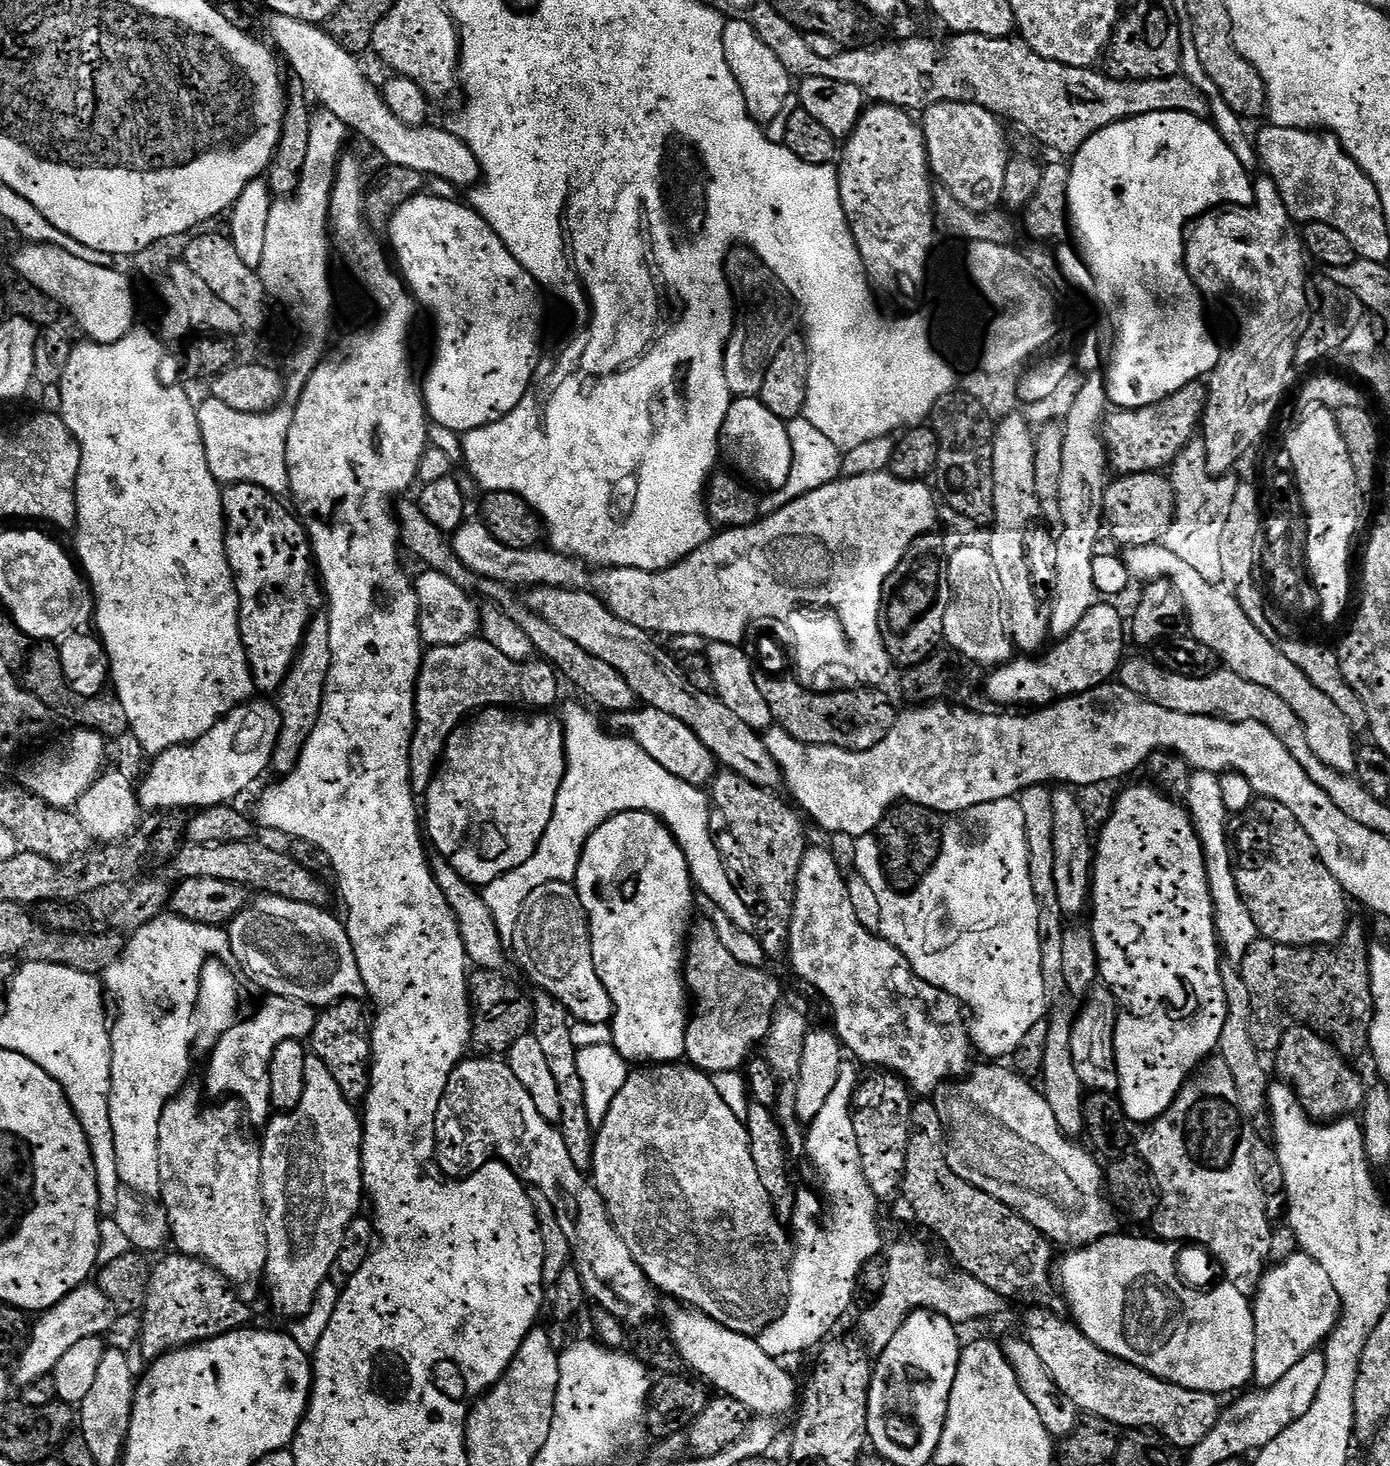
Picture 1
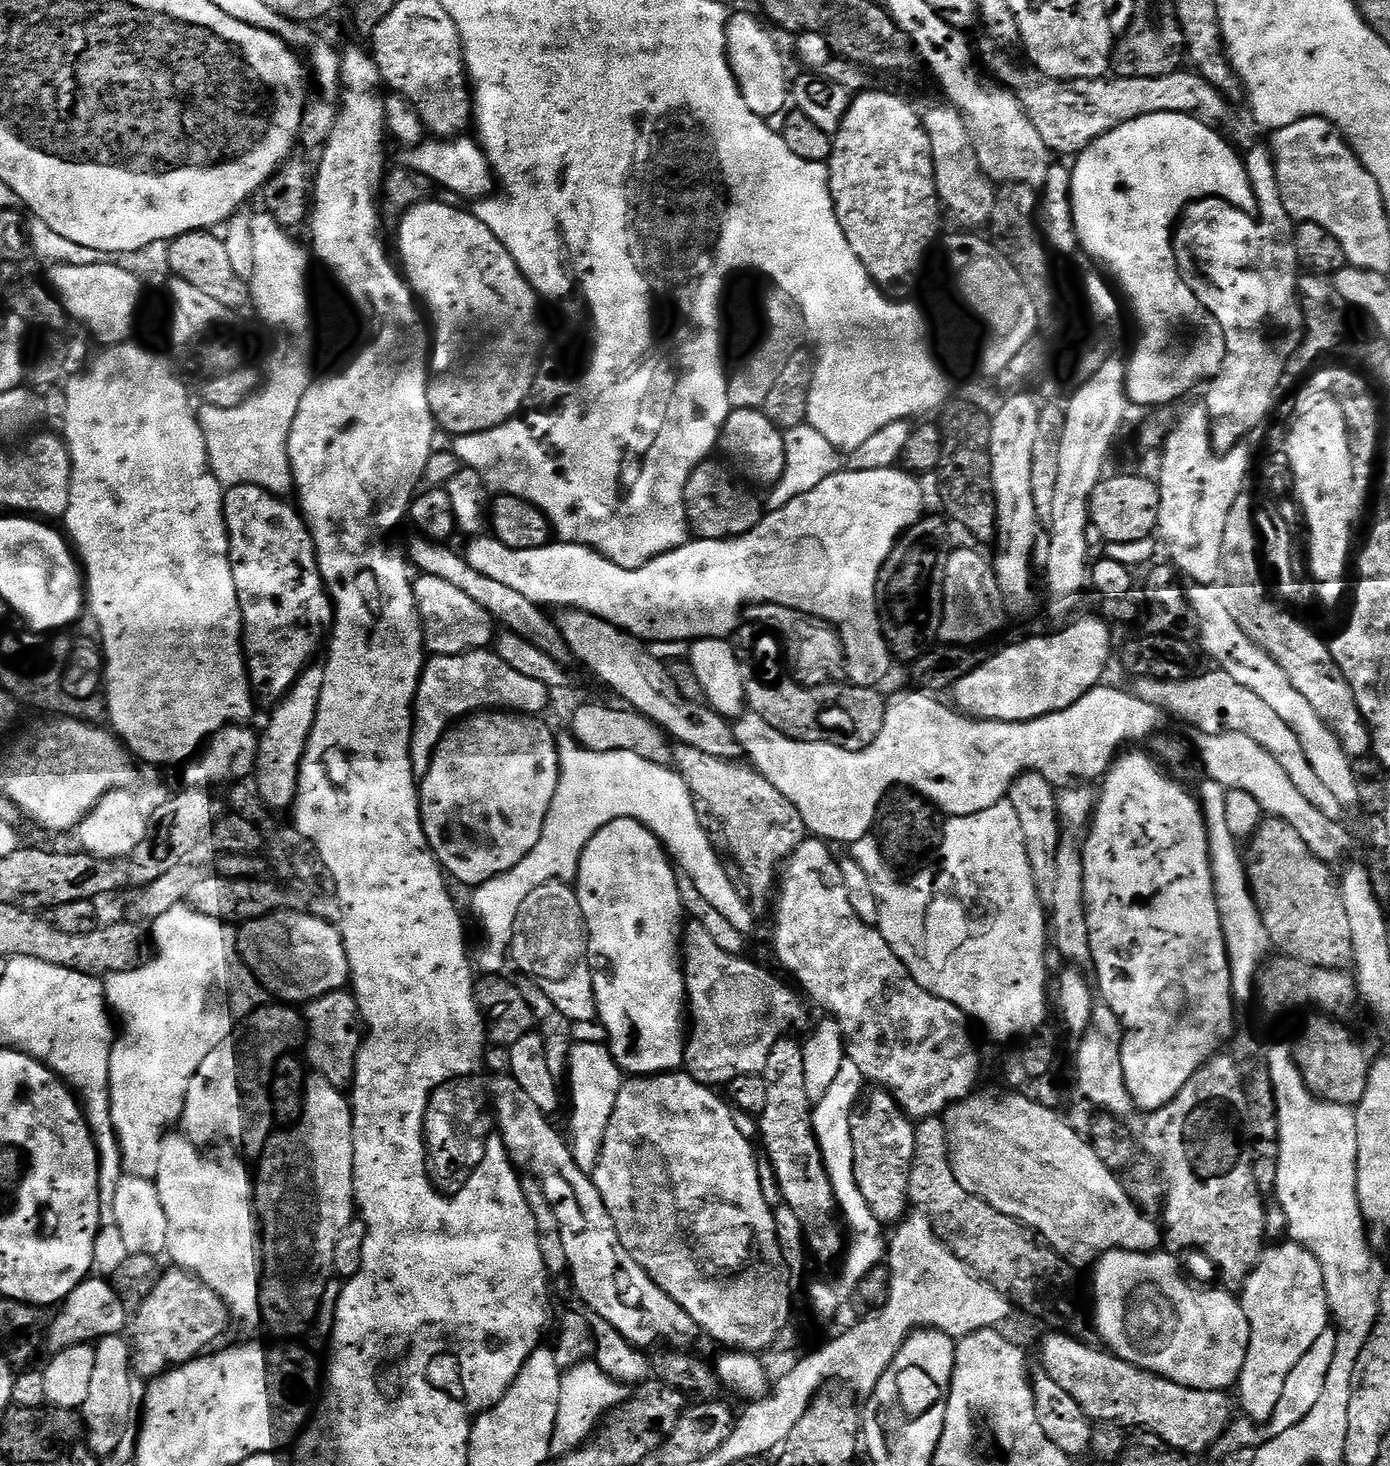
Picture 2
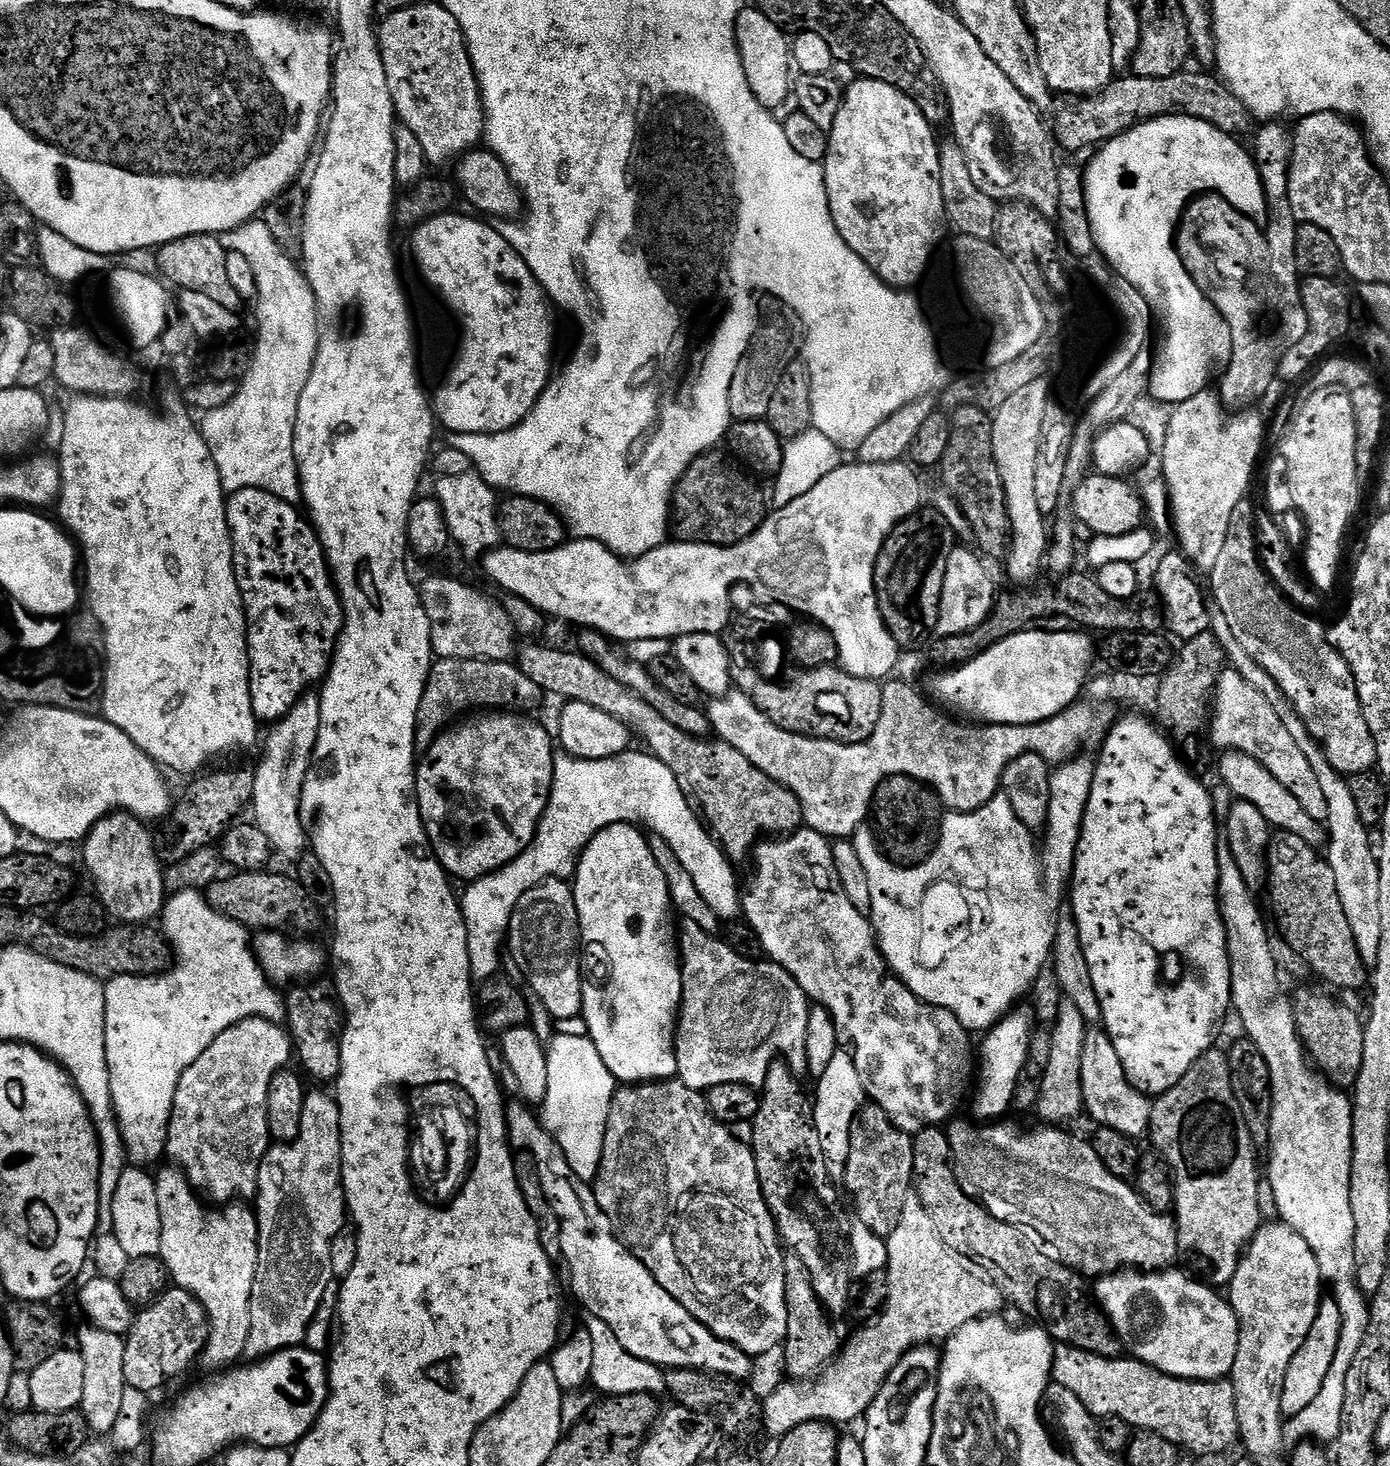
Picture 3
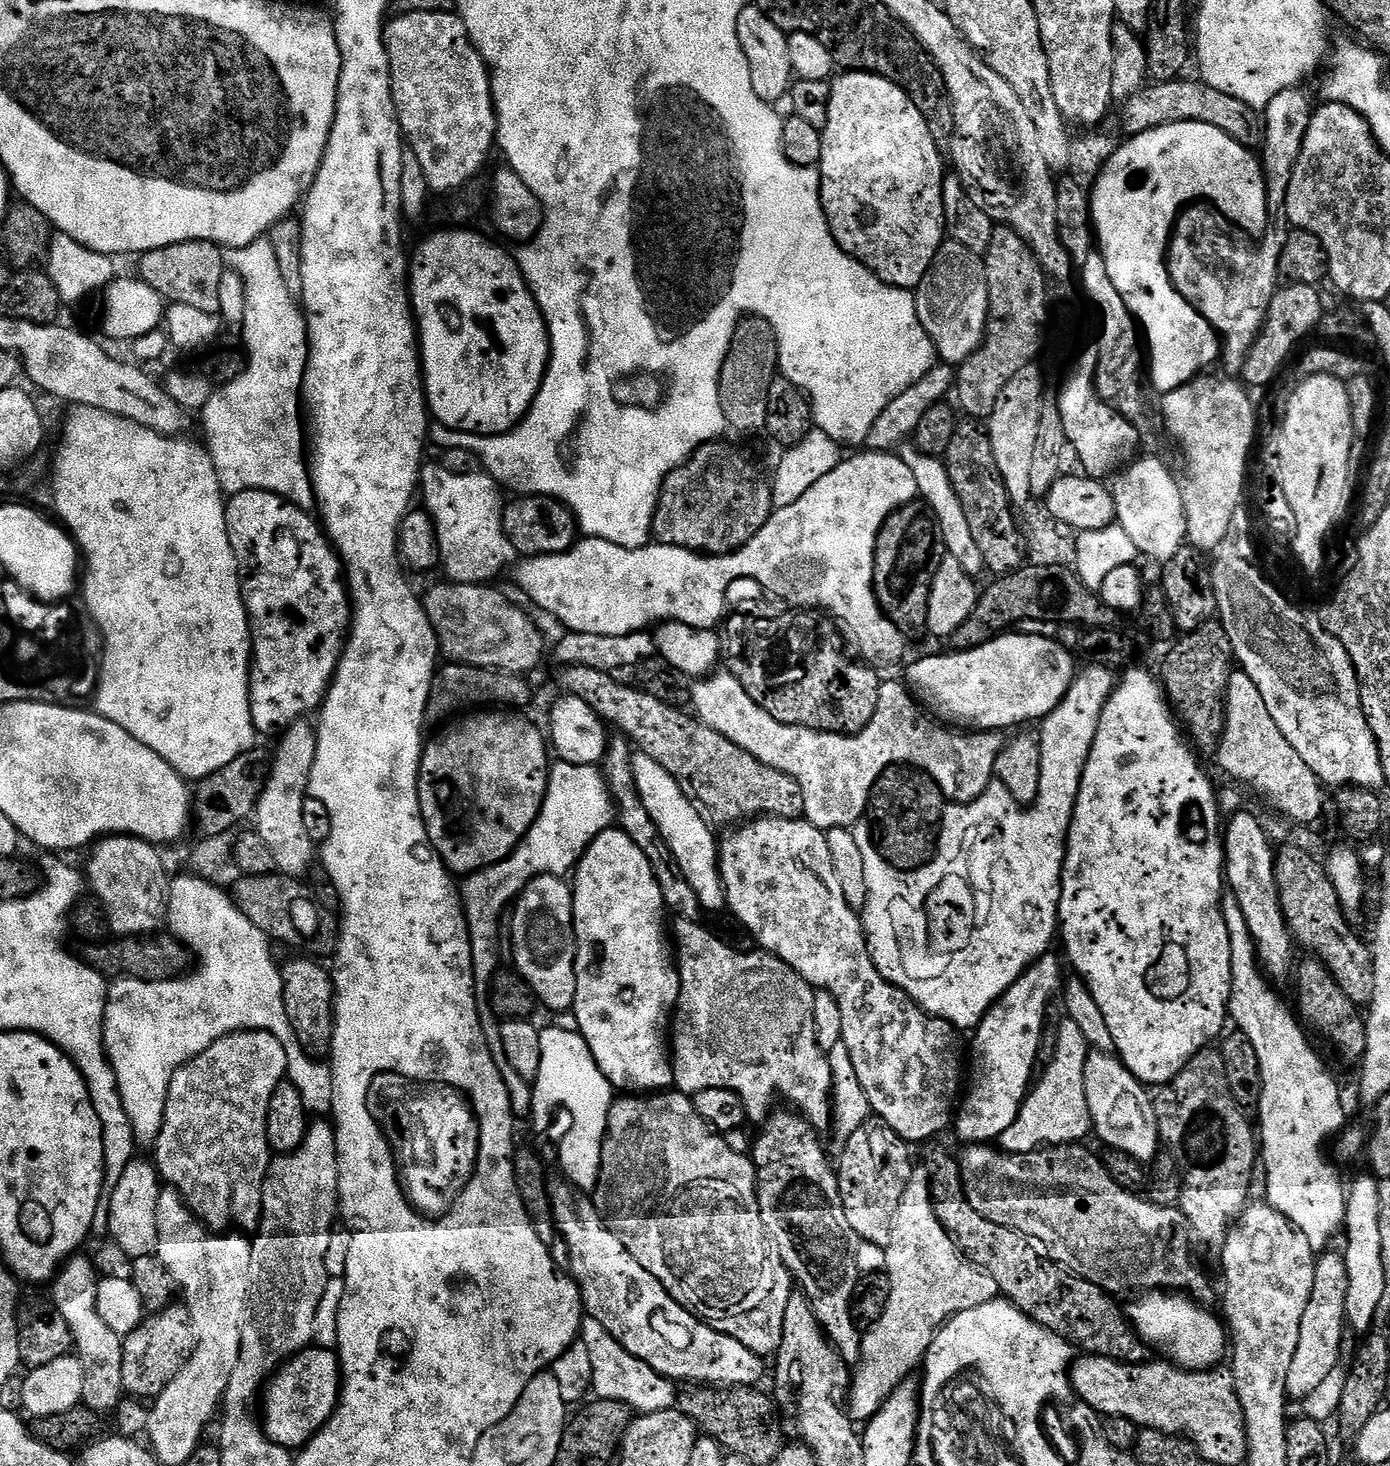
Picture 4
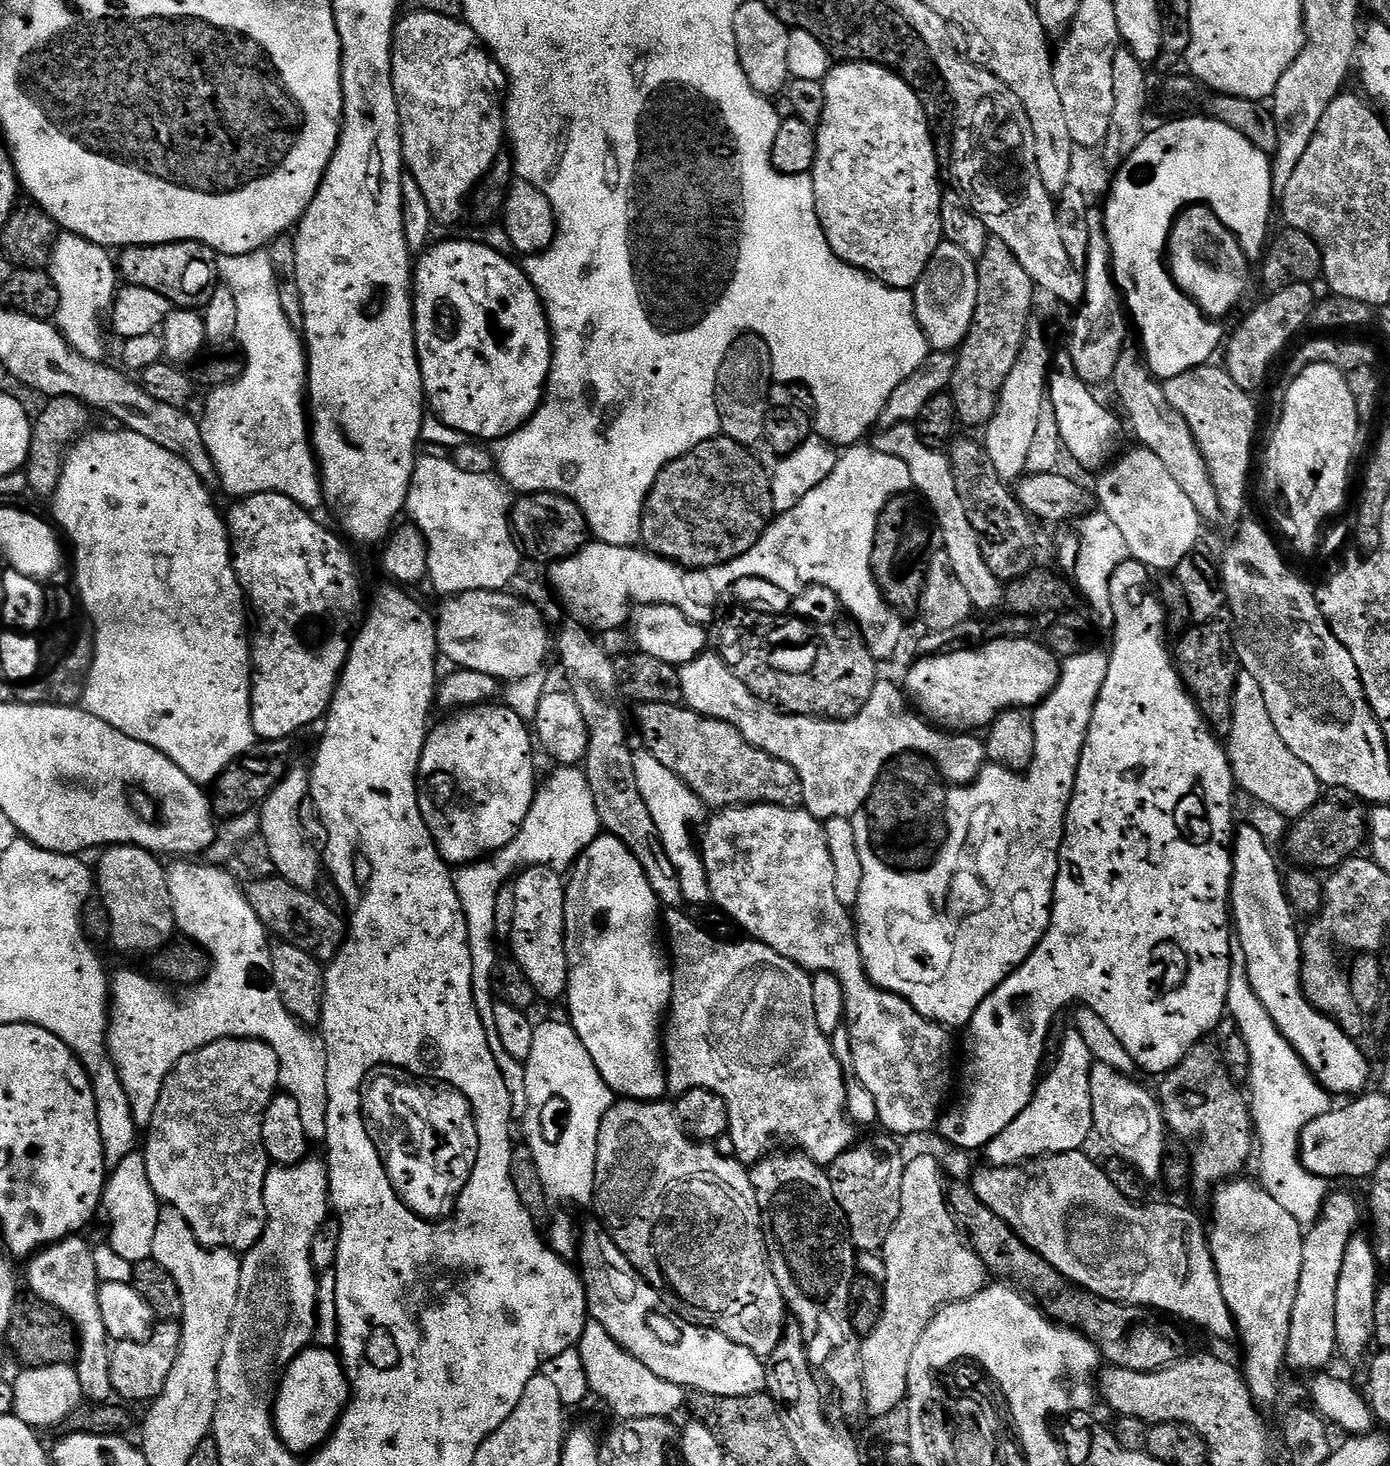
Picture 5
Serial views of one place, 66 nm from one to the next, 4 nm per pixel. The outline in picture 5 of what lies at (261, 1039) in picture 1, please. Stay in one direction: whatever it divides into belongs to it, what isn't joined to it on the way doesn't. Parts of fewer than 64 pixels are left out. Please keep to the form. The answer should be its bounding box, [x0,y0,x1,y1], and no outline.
[142,1040,280,1254]

